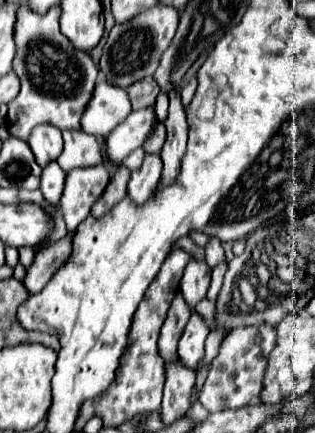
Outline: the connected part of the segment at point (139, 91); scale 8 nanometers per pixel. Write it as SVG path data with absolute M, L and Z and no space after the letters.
M144 78L144 80L134 82L132 86L128 86L126 92L128 92L128 96L130 96L132 110L140 110L140 108L144 108L144 106L154 106L160 88L156 86L154 78Z

